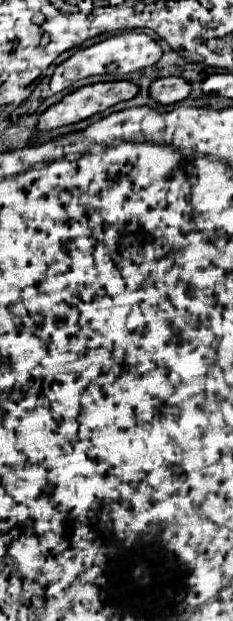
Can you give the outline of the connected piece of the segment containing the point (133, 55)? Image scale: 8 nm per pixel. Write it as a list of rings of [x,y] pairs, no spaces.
[[[146,33],[114,35],[114,37],[108,37],[100,43],[90,45],[86,49],[78,49],[72,57],[62,61],[54,69],[54,75],[50,79],[50,89],[52,89],[52,93],[60,93],[66,87],[70,87],[74,81],[90,77],[90,75],[124,75],[124,73],[132,73],[138,69],[146,69],[146,67],[154,65],[160,57],[162,57],[160,45],[152,37],[148,37]]]

